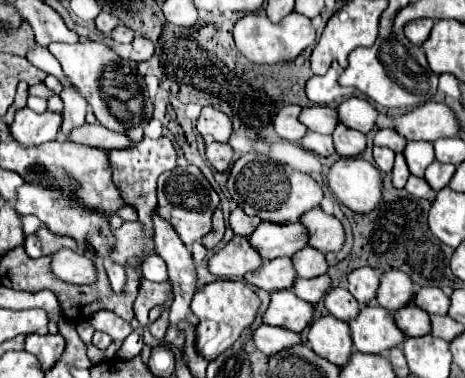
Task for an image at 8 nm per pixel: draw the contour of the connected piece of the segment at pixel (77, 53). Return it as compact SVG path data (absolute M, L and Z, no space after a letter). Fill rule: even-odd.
M83 40L83 42L75 42L75 44L63 44L63 42L51 44L49 50L53 56L59 54L59 62L63 66L65 76L69 76L69 82L91 104L97 120L105 128L113 128L117 132L127 132L127 136L131 136L131 140L135 140L135 142L143 140L143 128L147 124L147 118L151 116L151 110L147 110L147 106L151 102L145 102L145 100L149 100L149 94L147 94L143 76L135 68L135 62L121 60L113 52L113 48L109 48L107 44L101 44L101 42L93 42L93 40ZM127 98L131 100L131 108L127 108Z

